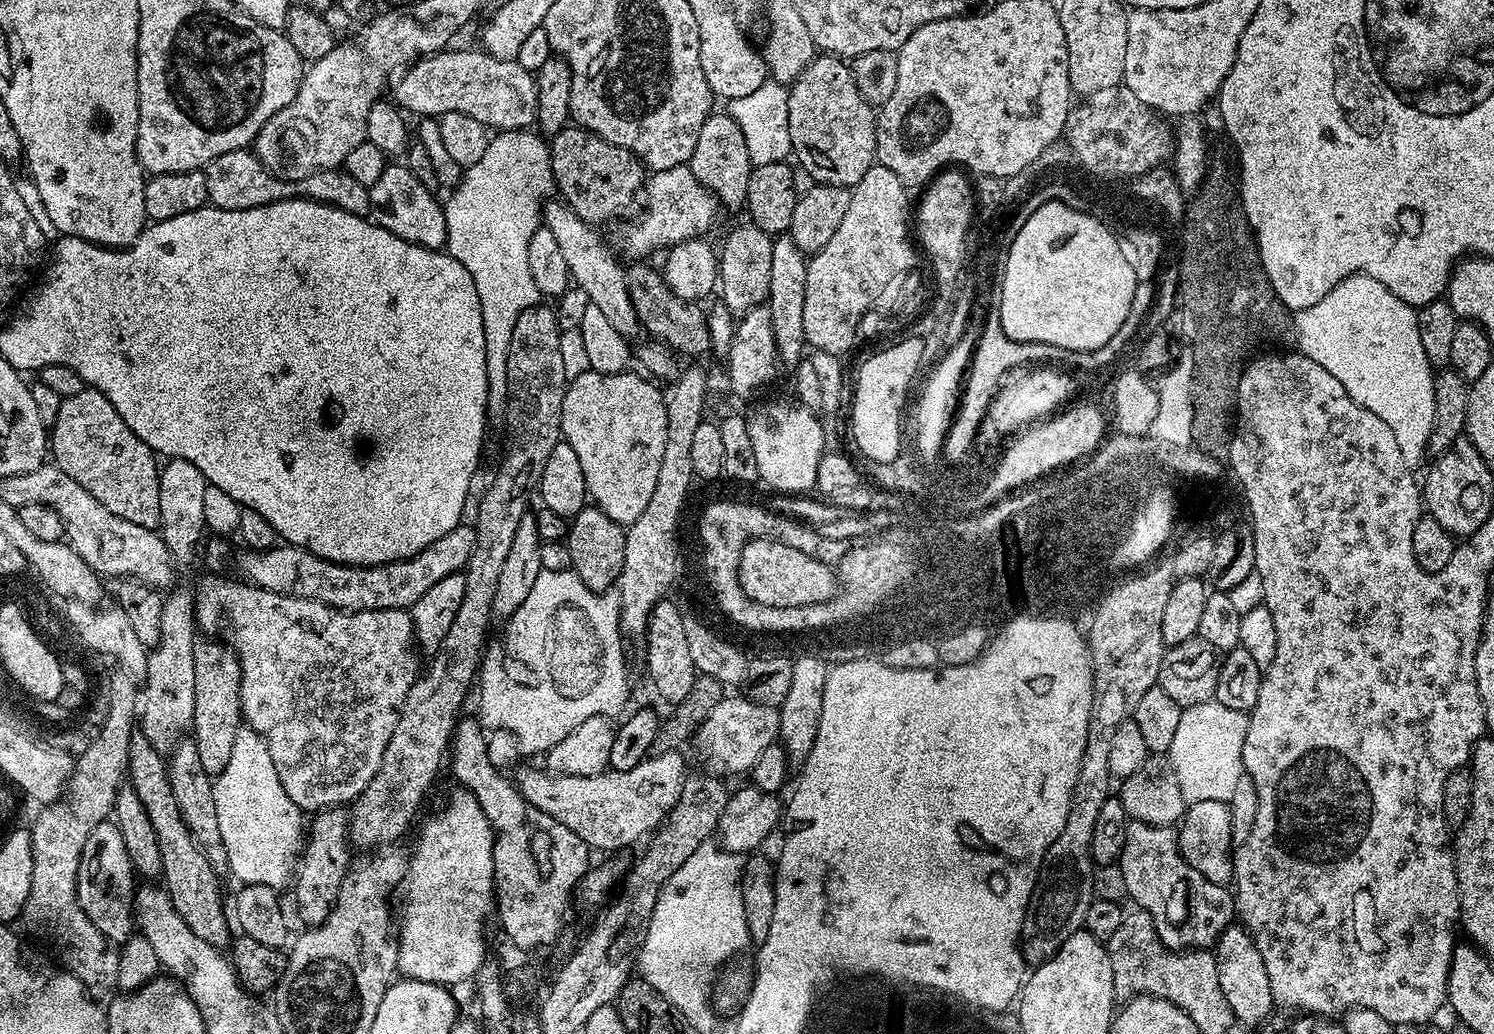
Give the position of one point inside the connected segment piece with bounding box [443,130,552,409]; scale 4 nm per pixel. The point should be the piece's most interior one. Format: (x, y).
(490, 218)

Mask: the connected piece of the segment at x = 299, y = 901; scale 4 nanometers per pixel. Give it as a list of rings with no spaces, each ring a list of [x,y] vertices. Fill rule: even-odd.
[[[342,808],[324,809],[313,817],[312,834],[306,842],[304,864],[298,870],[296,884],[296,910],[307,929],[317,929],[331,914],[349,866],[348,844],[350,845],[350,816]]]

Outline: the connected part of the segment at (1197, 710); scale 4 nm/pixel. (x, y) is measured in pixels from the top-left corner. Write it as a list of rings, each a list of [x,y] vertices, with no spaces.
[[[1214,698],[1206,703],[1183,709],[1178,731],[1170,742],[1166,759],[1172,763],[1171,775],[1185,801],[1231,801],[1234,786],[1238,786],[1244,770],[1244,739],[1248,733],[1249,717],[1240,711],[1218,703]]]

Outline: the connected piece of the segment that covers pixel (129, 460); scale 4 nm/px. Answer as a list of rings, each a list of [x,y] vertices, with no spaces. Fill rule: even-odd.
[[[85,390],[74,396],[63,397],[60,401],[58,422],[50,430],[50,452],[56,460],[55,467],[61,468],[78,486],[82,486],[110,514],[118,518],[126,518],[126,522],[134,522],[143,528],[155,529],[160,521],[160,468],[156,464],[157,457],[147,444],[143,444],[126,426],[126,422],[114,410],[114,406],[100,392]]]

